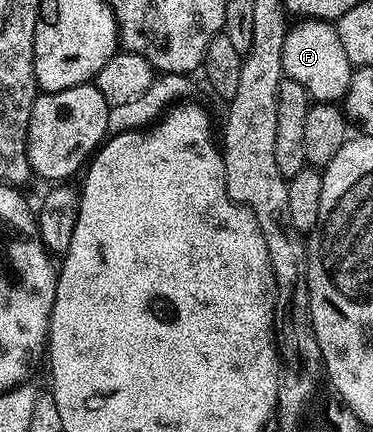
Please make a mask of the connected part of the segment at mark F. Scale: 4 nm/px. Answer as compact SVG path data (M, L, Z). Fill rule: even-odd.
M304 20L300 24L297 27L292 26L285 37L284 76L302 83L314 102L338 104L346 100L353 64L345 53L345 45L341 45L338 26L326 20Z

